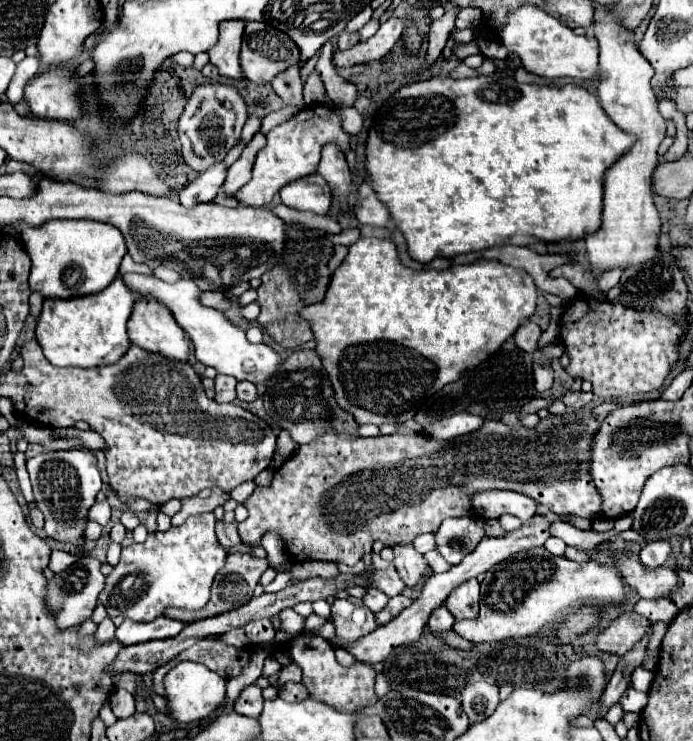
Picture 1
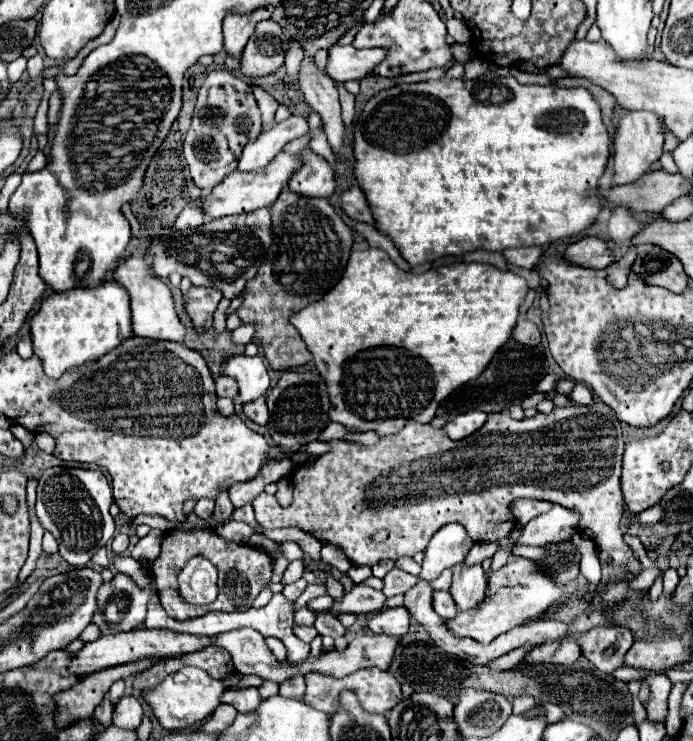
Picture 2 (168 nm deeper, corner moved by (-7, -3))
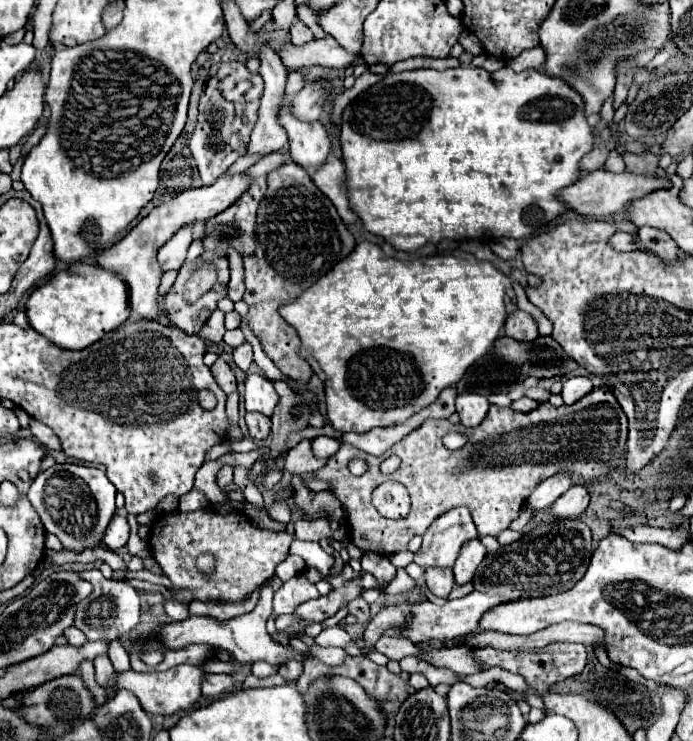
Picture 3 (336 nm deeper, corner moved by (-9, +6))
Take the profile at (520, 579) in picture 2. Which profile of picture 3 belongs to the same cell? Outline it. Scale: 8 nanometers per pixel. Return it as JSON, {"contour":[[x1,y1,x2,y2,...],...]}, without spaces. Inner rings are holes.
{"contour":[[471,591,459,599,447,599,443,605,433,605,429,601,423,601,419,605,411,607,411,617,407,621,407,629,405,629,405,637,409,637,413,643,419,641,443,641,443,639,453,639,459,635,467,635,471,631,475,631,481,623,481,617,497,607,501,603,501,595,489,595,485,591]]}

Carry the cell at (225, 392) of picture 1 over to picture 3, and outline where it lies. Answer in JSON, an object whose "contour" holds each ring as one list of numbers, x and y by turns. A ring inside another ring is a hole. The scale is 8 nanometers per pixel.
{"contour":[[217,359,215,363,213,363,213,367,211,367,211,373,213,373,213,377,215,377,215,381,217,381,217,385,229,395,229,393,233,393,235,389,237,389,237,381,235,381,235,375,233,375,233,371,231,371,231,367,223,361,223,359]]}

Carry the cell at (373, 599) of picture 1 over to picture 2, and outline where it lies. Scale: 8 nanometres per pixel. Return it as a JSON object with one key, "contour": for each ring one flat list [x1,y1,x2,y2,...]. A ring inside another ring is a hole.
{"contour":[[353,584,351,590,345,590,343,596,331,604,331,608,321,610,321,612,329,612,333,616,339,616,339,614,373,614,373,612,383,610,385,600,387,598,383,596,383,592,373,590,367,584]]}

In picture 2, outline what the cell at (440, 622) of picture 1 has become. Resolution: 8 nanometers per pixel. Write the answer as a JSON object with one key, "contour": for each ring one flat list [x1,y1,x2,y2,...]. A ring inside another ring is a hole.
{"contour":[[435,590,433,592,433,608,441,618,451,618,457,612,457,606,455,606,451,594,445,592,445,590]]}

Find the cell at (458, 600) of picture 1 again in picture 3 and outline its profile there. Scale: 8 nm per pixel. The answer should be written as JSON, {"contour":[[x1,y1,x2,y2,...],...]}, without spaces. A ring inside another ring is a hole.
{"contour":[[471,539,469,543,465,543,461,547,461,553,453,565,453,573,455,573,455,583,457,585,465,585,473,579,477,567,481,565,481,561,485,559,485,547,479,539]]}

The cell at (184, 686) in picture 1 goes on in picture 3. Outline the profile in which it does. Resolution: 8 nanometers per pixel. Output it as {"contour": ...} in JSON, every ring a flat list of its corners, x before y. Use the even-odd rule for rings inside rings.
{"contour":[[177,665,177,667,171,667,169,671,163,671,163,673,135,673,135,671,125,671,125,673,119,673,111,679,111,685,113,687,121,687,121,689,127,689,131,693,135,693,141,701,141,707,147,711,147,713,153,713,153,715,173,715,173,713,179,713,179,711,187,711,191,707,197,705,197,701,201,699,201,683,205,679,205,673,201,667,193,667,193,665]]}

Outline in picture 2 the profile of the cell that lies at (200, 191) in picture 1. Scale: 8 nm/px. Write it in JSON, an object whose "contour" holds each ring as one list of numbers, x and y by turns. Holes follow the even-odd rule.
{"contour":[[189,202,185,208,183,208,183,212,177,216,177,222,175,222,175,230,185,230,185,228,197,228,197,226,201,226,203,224,203,212,201,212,201,208,199,208,199,202]]}

